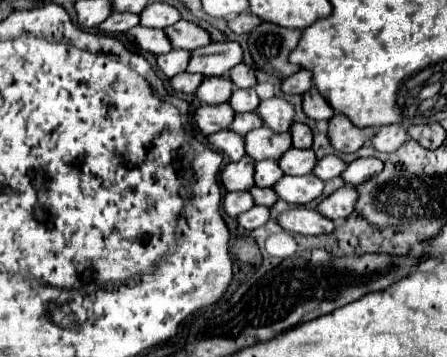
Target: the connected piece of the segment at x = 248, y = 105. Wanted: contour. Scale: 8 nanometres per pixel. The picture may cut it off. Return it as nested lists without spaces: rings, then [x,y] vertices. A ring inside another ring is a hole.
[[[234,89],[228,103],[236,113],[246,113],[246,111],[256,111],[260,99],[254,89]]]

